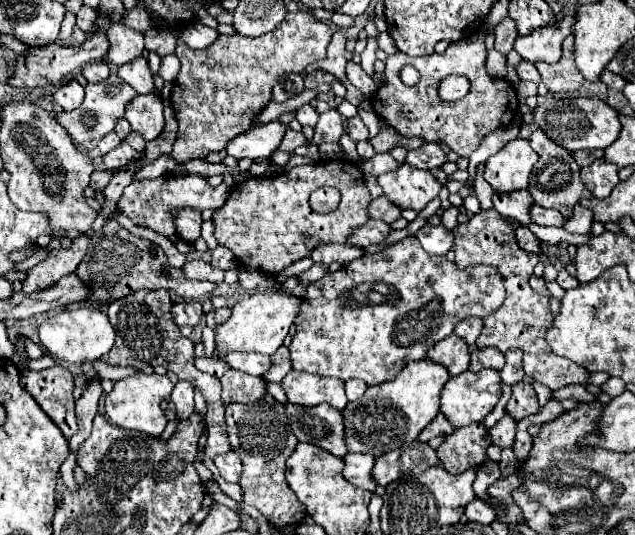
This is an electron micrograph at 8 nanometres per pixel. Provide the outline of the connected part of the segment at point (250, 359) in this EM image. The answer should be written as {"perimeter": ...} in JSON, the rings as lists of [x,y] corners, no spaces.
{"perimeter":[[[230,353],[230,355],[220,355],[218,359],[228,363],[232,369],[238,369],[256,377],[260,377],[264,371],[270,369],[270,357],[260,353]]]}

